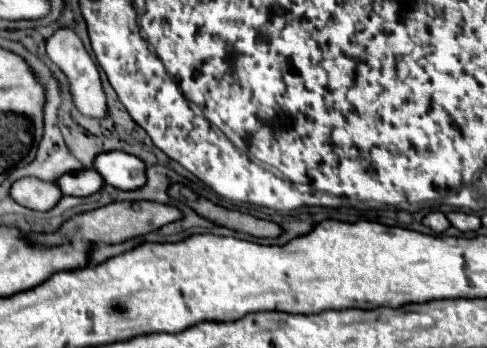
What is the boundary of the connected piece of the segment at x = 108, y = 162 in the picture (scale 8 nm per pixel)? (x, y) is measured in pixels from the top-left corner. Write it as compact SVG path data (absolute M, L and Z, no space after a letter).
M108 151L108 153L98 155L98 159L94 159L94 169L102 175L106 185L112 185L112 187L122 189L122 191L138 189L138 187L142 187L146 183L146 175L144 175L146 165L144 165L144 161L140 161L134 155L126 155L124 151Z

